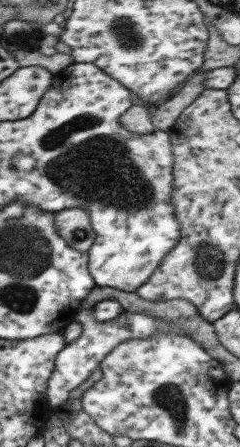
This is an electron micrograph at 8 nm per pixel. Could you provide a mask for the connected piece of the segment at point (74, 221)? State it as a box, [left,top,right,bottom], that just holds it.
[54,207,94,252]

